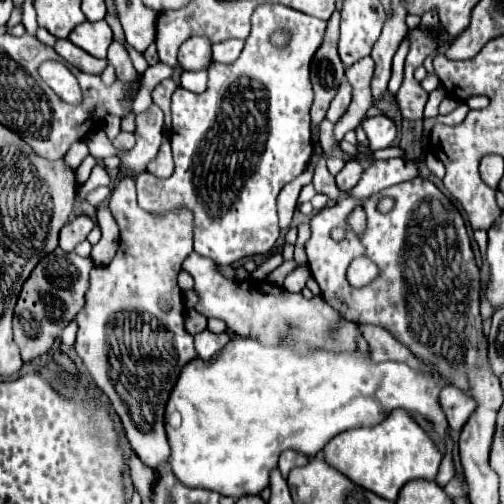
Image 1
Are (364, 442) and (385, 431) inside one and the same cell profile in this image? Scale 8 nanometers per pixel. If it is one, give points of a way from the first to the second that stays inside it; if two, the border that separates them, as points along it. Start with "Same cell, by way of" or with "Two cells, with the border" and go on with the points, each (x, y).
Same cell, by way of (374, 435)

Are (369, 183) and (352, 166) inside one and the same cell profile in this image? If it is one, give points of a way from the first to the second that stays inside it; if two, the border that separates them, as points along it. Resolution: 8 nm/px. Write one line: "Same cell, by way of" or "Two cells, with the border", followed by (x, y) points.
Two cells, with the border (346, 194), (348, 193), (348, 190), (351, 190), (354, 186), (356, 186), (356, 184), (358, 184), (365, 170)

